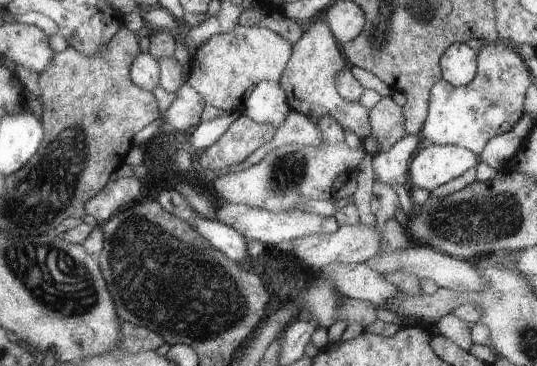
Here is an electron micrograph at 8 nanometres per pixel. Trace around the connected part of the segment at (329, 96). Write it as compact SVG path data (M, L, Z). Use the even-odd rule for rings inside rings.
M316 16L310 22L306 22L302 30L304 32L298 38L298 42L292 44L292 56L278 80L278 84L282 86L282 90L286 94L288 108L298 114L304 114L308 118L308 122L312 122L314 126L318 124L320 116L328 114L330 118L336 120L338 128L342 128L344 134L356 134L360 140L366 140L372 134L370 120L368 120L370 110L366 110L360 104L340 98L336 92L336 86L334 86L334 78L340 72L340 68L348 66L346 58L342 56L340 46L332 38L322 16Z

